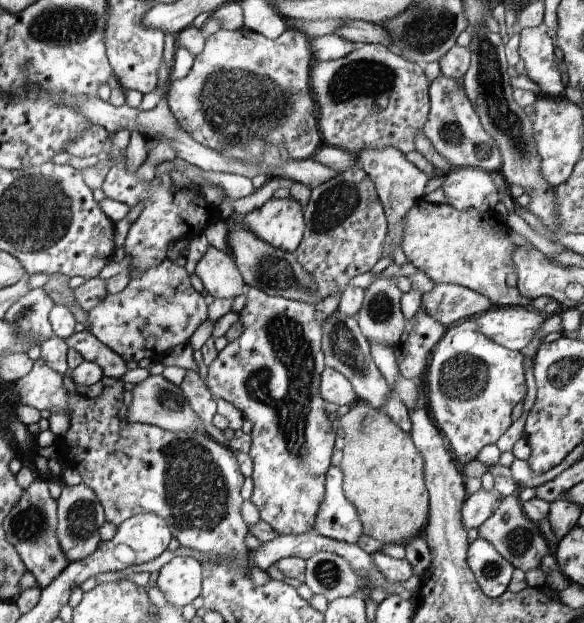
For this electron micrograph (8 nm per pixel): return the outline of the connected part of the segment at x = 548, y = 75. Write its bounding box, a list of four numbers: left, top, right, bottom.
[518,24,565,97]

